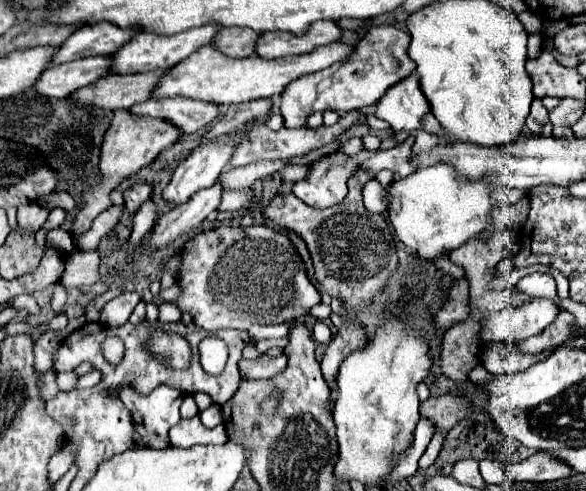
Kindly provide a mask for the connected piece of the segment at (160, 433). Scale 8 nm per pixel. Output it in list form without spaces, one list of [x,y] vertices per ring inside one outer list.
[[[159,384],[151,394],[143,396],[135,388],[125,386],[119,392],[121,402],[131,410],[135,418],[135,428],[143,438],[145,446],[165,448],[169,446],[169,428],[175,426],[179,416],[179,406],[183,394],[167,384]]]

